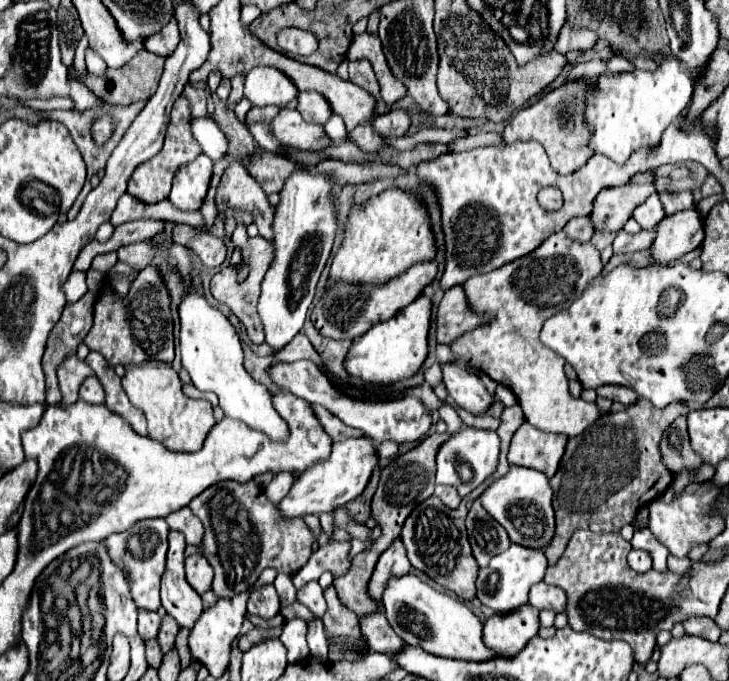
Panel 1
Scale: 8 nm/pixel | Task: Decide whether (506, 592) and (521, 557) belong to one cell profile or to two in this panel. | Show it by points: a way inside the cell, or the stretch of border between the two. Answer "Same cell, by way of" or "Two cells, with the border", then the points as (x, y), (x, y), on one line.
Same cell, by way of (511, 574)

